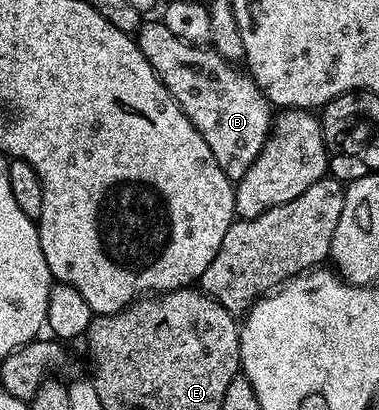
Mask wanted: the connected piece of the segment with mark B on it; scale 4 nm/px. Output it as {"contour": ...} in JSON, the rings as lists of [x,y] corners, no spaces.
{"contour":[[[161,21],[140,22],[137,42],[145,61],[149,61],[173,101],[177,101],[177,105],[183,110],[185,117],[189,117],[197,133],[205,137],[205,145],[209,145],[213,157],[217,157],[217,165],[221,165],[225,177],[232,181],[242,179],[249,165],[257,161],[268,135],[271,134],[273,105],[264,97],[263,90],[256,85],[246,70],[238,71],[239,67],[234,62],[219,56],[210,46],[186,43],[181,41],[181,37],[173,37],[173,33],[169,33],[169,29],[165,29]]]}

